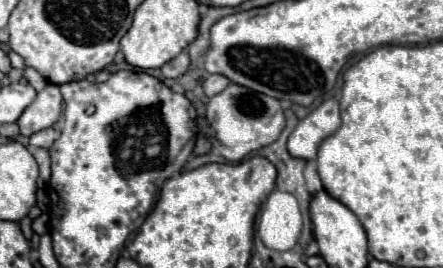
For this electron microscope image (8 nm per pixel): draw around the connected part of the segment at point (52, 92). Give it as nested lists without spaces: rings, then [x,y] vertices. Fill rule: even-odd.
[[[48,84],[42,92],[38,92],[36,100],[22,112],[18,118],[20,134],[32,136],[44,128],[50,128],[62,114],[62,94],[58,86]]]

